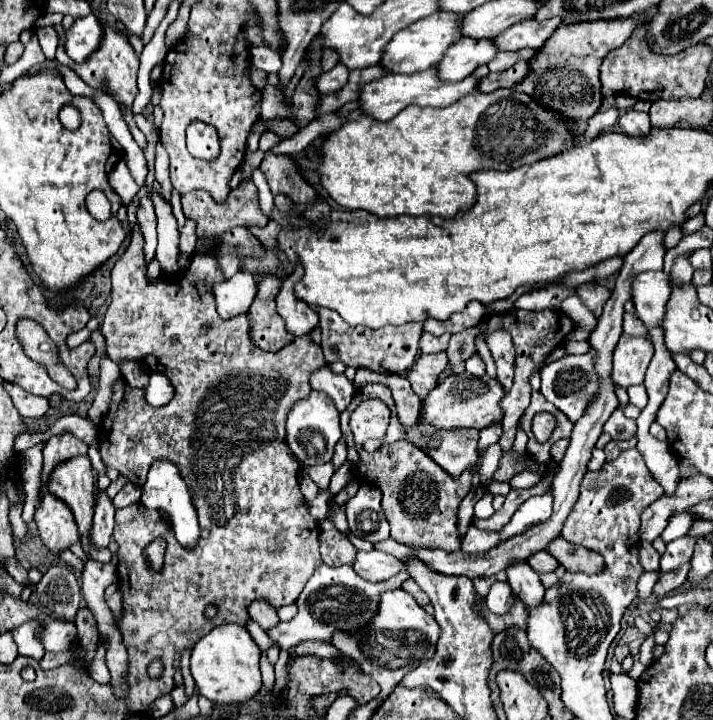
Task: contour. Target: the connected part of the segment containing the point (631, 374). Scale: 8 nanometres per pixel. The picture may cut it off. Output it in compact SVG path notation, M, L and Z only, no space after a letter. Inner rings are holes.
M622 334L613 354L613 382L623 388L643 384L653 352L653 344L644 337Z

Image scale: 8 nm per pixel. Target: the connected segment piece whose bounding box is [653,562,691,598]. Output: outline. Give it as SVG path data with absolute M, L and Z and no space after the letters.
M687 562L687 564L679 566L679 568L671 570L671 572L663 572L663 574L659 576L657 584L653 586L653 594L659 596L659 598L663 598L663 596L667 596L669 592L681 588L681 586L687 582L687 574L689 574L689 570L691 570L691 564Z

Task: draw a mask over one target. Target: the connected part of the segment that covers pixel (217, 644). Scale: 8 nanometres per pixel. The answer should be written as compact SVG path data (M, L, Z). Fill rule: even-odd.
M221 624L205 634L191 654L191 676L201 696L217 704L237 704L247 702L261 690L261 672L259 672L261 650L253 642L245 626L239 624Z

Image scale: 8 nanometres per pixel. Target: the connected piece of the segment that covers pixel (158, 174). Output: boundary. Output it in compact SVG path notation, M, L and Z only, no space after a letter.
M161 142L155 144L155 178L163 188L163 196L169 202L171 200L171 180L169 180L169 158Z

